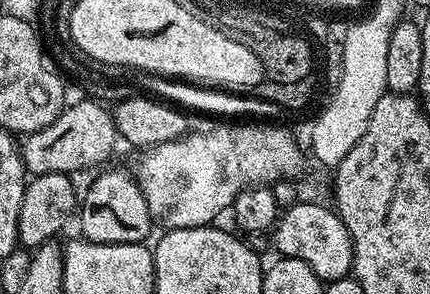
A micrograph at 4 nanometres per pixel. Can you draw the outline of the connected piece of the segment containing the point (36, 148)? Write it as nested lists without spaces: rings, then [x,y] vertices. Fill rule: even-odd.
[[[83,100],[75,105],[67,104],[55,121],[48,123],[48,127],[25,134],[21,138],[20,152],[22,161],[26,164],[27,174],[36,177],[49,173],[77,175],[81,169],[107,164],[105,161],[114,153],[114,144],[119,144],[120,141],[114,114],[100,100]]]

